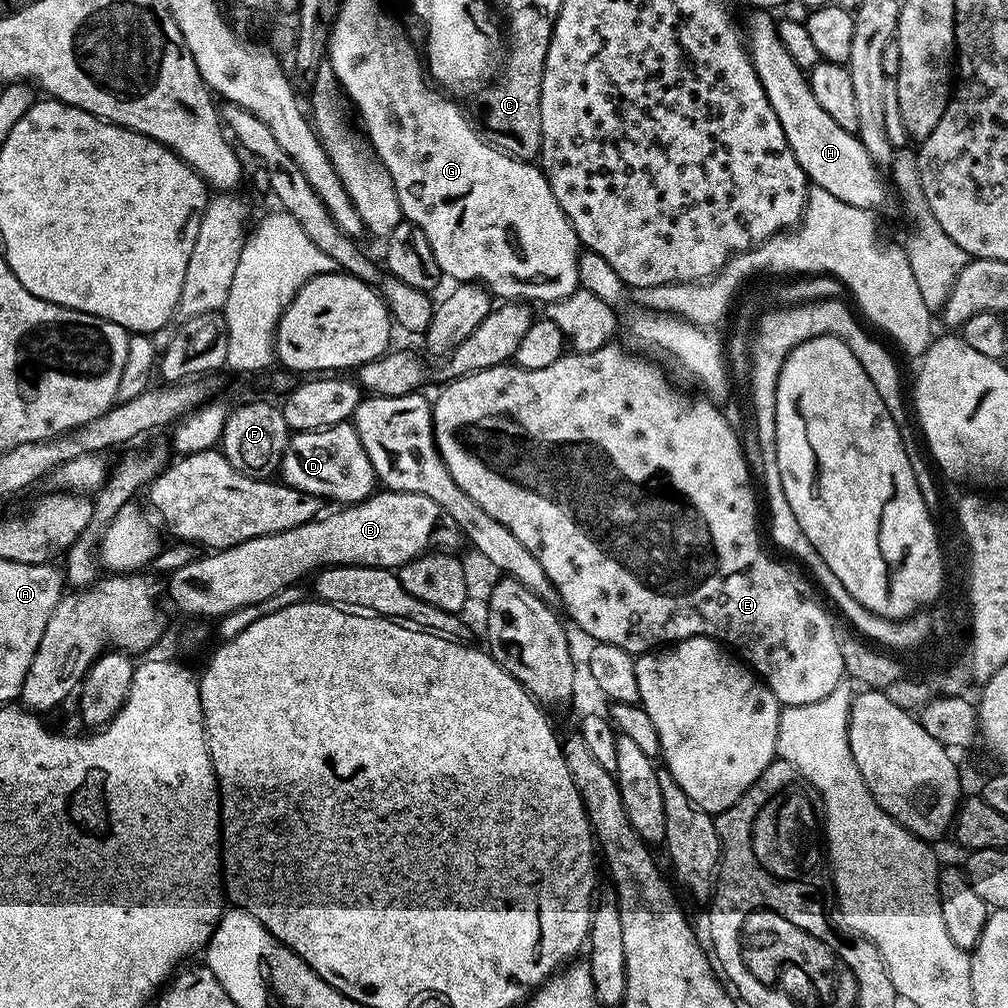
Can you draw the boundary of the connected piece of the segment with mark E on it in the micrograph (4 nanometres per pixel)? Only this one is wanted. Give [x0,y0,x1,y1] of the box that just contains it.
[431,342,846,706]

